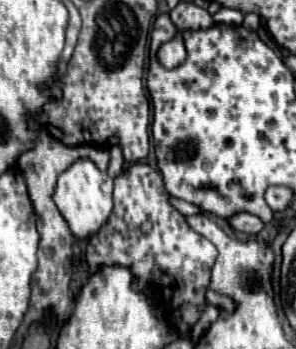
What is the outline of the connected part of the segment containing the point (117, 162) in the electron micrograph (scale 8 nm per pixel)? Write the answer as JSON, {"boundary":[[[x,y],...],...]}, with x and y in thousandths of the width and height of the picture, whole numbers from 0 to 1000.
{"boundary":[[[399,415],[372,424],[372,441],[375,456],[361,484],[361,499],[385,513],[416,493],[419,453],[412,447],[412,427]]]}

